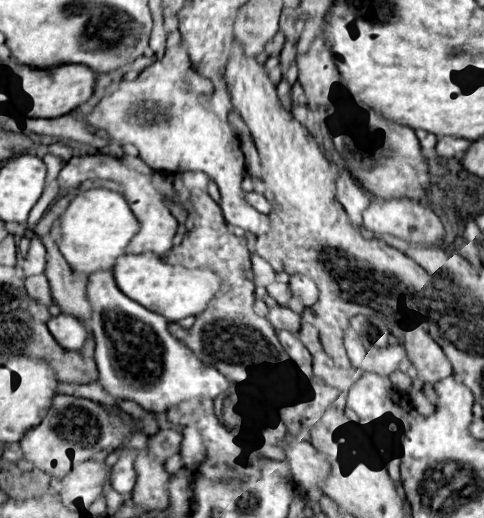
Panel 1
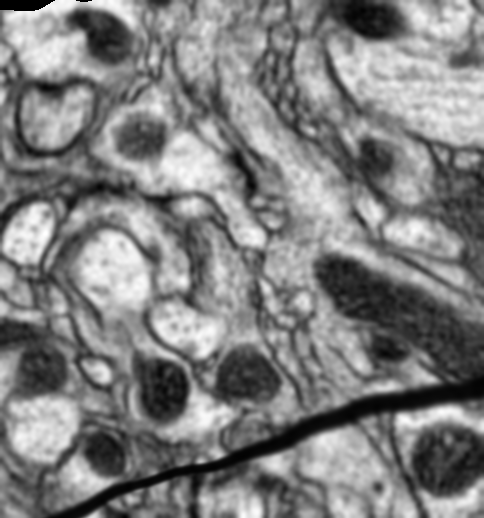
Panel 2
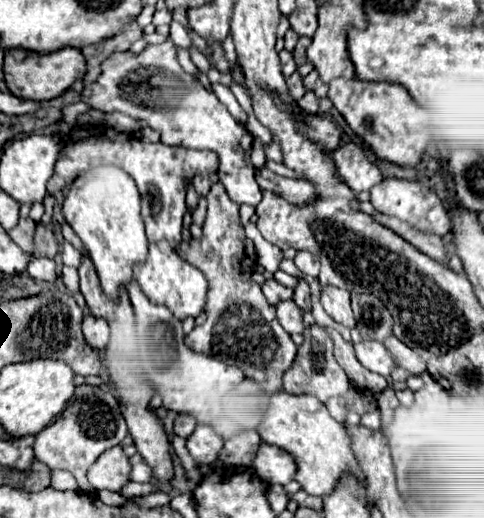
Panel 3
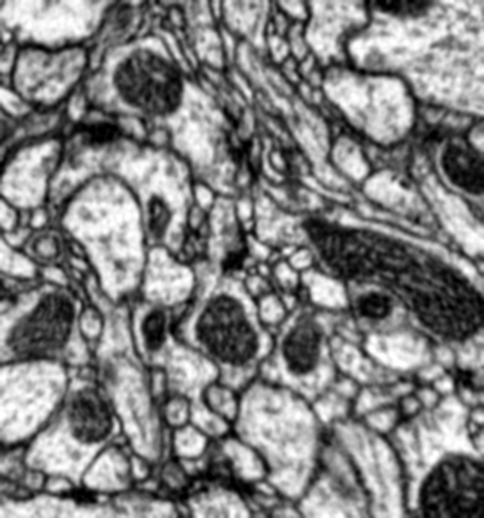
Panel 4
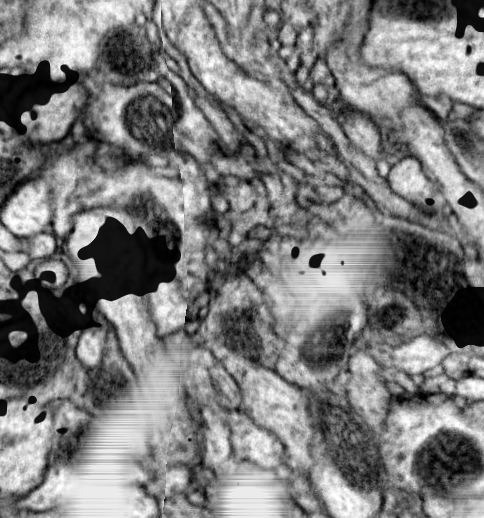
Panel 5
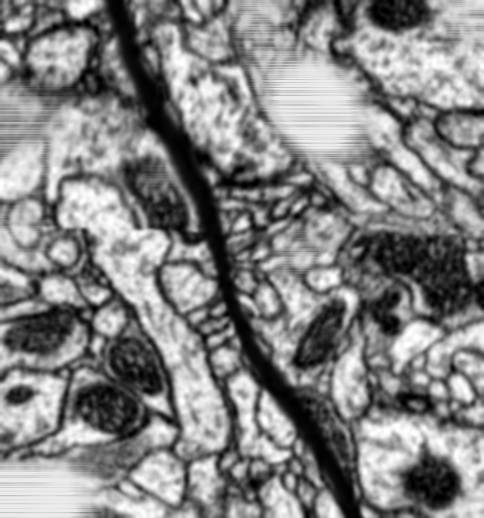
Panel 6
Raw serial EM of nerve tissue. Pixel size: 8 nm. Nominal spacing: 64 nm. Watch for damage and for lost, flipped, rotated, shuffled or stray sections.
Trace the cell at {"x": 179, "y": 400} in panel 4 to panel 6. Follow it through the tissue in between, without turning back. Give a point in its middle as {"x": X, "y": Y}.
{"x": 226, "y": 359}

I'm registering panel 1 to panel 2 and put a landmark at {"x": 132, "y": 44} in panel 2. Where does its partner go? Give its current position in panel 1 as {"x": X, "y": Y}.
{"x": 133, "y": 28}

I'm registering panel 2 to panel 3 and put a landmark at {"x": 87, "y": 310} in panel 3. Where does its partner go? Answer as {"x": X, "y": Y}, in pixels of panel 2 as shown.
{"x": 85, "y": 352}

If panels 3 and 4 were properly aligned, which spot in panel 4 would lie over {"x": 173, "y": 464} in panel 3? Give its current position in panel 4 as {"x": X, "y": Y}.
{"x": 166, "y": 462}

